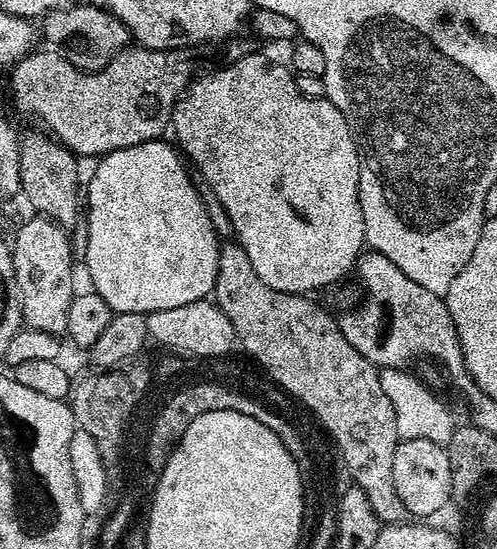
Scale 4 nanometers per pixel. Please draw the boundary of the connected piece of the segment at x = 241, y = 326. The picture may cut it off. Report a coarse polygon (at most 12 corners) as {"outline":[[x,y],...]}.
{"outline":[[238,242],[213,301],[315,416],[380,524],[408,514],[380,368],[339,320],[269,289]]}

